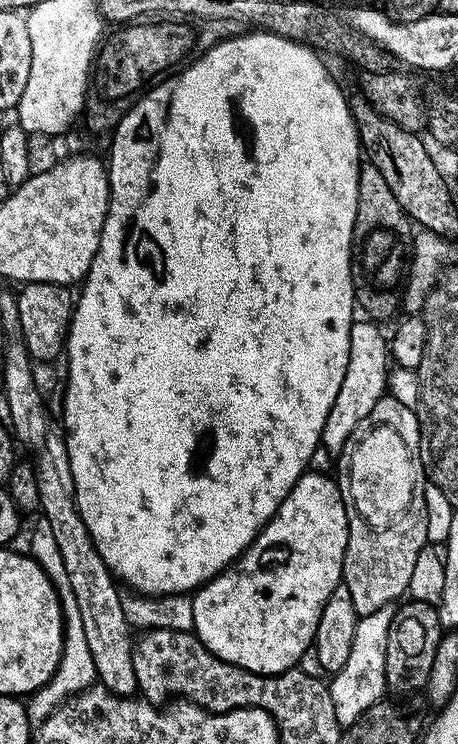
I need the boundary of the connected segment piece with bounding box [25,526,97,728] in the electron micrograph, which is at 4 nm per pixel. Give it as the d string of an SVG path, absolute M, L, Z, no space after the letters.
M40 526L40 529L33 534L30 555L33 560L40 563L42 570L50 578L60 599L60 609L64 619L64 658L60 660L58 670L52 675L50 682L37 689L25 703L28 721L37 728L65 700L91 687L97 679L94 662L90 658L90 645L86 643L86 630L82 630L82 613L78 610L78 601L74 599L74 590L70 590L70 578L66 578L66 566L62 566L62 554L54 543L54 534L47 526Z

